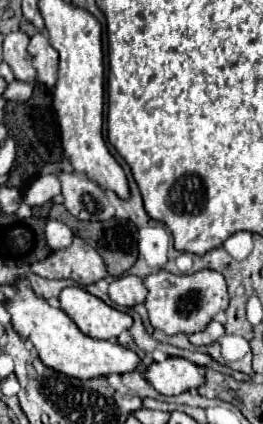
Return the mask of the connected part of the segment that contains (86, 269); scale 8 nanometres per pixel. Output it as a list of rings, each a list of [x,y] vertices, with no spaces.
[[[74,237],[70,247],[54,251],[44,261],[34,263],[30,271],[46,279],[72,279],[82,287],[108,277],[106,265],[98,251],[80,237]]]

